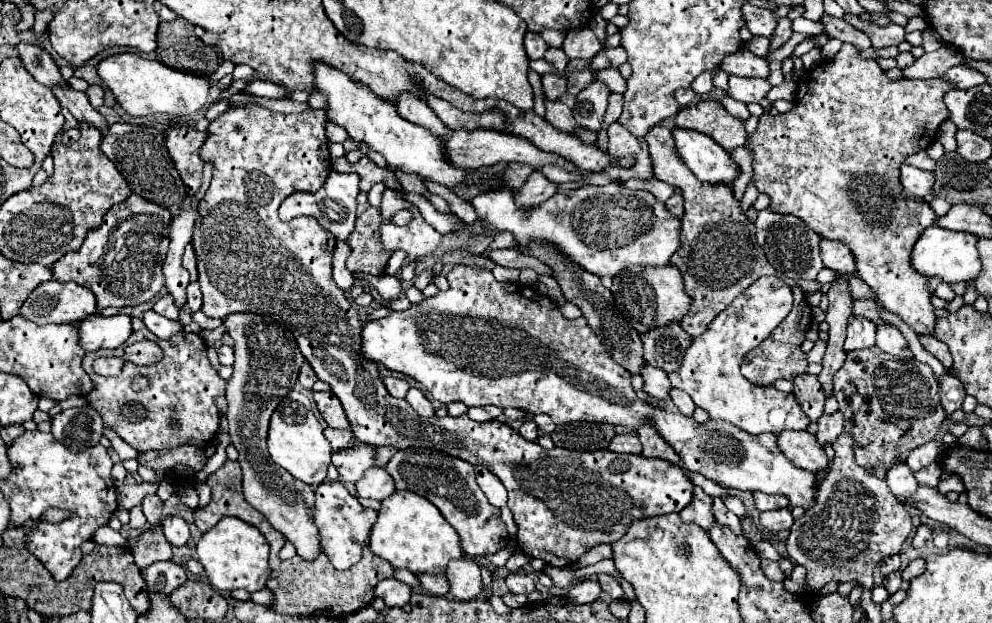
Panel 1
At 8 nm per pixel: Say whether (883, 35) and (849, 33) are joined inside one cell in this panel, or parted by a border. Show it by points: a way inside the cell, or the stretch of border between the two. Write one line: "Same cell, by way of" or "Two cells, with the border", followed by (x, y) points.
Two cells, with the border (844, 17), (850, 24), (853, 24), (858, 30), (866, 34), (872, 43), (872, 47)

